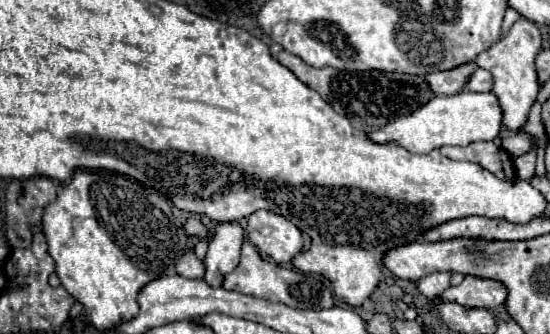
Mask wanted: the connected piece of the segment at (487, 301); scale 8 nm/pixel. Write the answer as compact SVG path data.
M465 277L461 285L449 287L443 293L445 301L457 301L465 307L485 307L497 309L507 299L507 289L499 281L483 279L483 277Z

